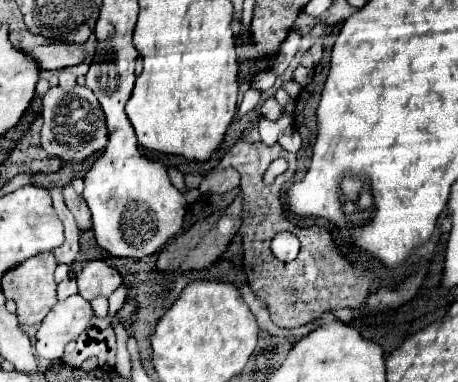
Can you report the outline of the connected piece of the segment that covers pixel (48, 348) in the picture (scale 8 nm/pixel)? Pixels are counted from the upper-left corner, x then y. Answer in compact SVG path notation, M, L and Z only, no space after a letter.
M80 294L58 302L36 332L36 356L58 360L64 352L64 346L70 340L76 340L86 328L90 328L94 318L96 314L90 302L84 300Z

